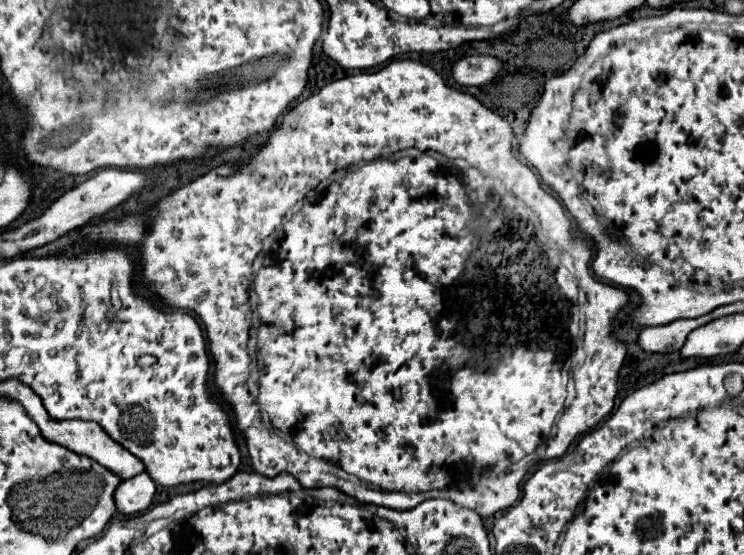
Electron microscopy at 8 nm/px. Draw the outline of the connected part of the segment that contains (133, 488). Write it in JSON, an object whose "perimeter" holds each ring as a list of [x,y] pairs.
{"perimeter":[[[146,472],[124,480],[116,492],[114,492],[114,500],[116,500],[116,508],[118,512],[126,514],[126,516],[134,516],[144,512],[154,498],[156,492],[156,484],[154,480],[150,480],[150,476],[146,476]]]}

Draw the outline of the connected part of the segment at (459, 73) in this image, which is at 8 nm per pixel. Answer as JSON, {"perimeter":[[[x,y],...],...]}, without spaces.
{"perimeter":[[[464,56],[452,68],[452,76],[462,86],[482,86],[502,72],[502,62],[494,56]]]}

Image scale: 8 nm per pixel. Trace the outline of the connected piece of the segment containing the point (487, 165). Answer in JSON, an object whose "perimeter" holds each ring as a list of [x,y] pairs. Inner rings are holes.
{"perimeter":[[[392,60],[380,72],[346,76],[342,80],[324,86],[316,96],[300,102],[294,110],[290,110],[284,116],[282,126],[272,132],[268,144],[258,154],[254,154],[248,164],[242,166],[224,164],[220,168],[214,168],[202,178],[158,200],[148,212],[128,214],[120,220],[86,224],[80,228],[80,234],[90,242],[104,242],[104,246],[136,248],[140,252],[140,264],[142,264],[142,286],[148,292],[160,296],[170,308],[192,312],[202,320],[208,332],[210,354],[214,358],[214,388],[224,400],[230,402],[234,410],[236,426],[246,436],[246,446],[250,452],[250,462],[254,472],[270,478],[278,476],[280,472],[288,472],[304,488],[332,486],[344,492],[346,496],[356,498],[358,502],[364,504],[370,502],[388,508],[400,506],[400,510],[412,508],[418,502],[428,498],[446,498],[446,500],[450,498],[454,504],[474,510],[482,518],[486,518],[500,510],[510,508],[516,502],[518,486],[524,474],[528,472],[528,466],[520,464],[518,468],[514,468],[514,472],[508,472],[508,468],[520,462],[524,456],[532,454],[538,446],[542,446],[553,429],[556,428],[554,438],[550,436],[550,444],[546,444],[548,460],[560,458],[576,436],[590,432],[612,412],[614,396],[618,392],[618,372],[626,358],[626,344],[616,338],[614,324],[618,314],[630,302],[628,294],[622,288],[602,284],[590,272],[592,243],[590,242],[589,246],[584,236],[574,232],[570,218],[566,216],[560,200],[556,200],[540,186],[539,177],[534,174],[530,166],[522,164],[514,156],[512,146],[514,146],[514,132],[508,120],[504,120],[502,116],[486,108],[476,96],[456,90],[434,68],[422,62]],[[406,148],[418,148],[422,154],[414,158],[404,156],[400,160],[388,158],[392,152],[406,150]],[[424,150],[438,150],[450,156],[450,158],[444,156],[444,160],[462,159],[466,168],[465,165],[464,170],[460,170],[454,164],[446,164],[446,166],[438,164],[436,162],[438,156],[434,156],[434,160],[426,160]],[[298,202],[302,202],[298,212],[294,212],[290,220],[282,224],[278,244],[274,246],[274,262],[272,265],[260,268],[254,278],[252,262],[262,248],[262,240],[274,232],[274,228],[282,222],[284,214]],[[252,280],[254,280],[254,292],[258,294],[256,310],[262,322],[258,328],[258,352],[256,352],[258,396],[252,396],[246,384],[250,378],[250,368],[248,368],[250,356],[246,350],[246,340],[249,339],[252,317],[248,295]],[[540,342],[575,342],[576,349],[572,352],[572,344],[544,344],[548,348],[540,348]]]}

